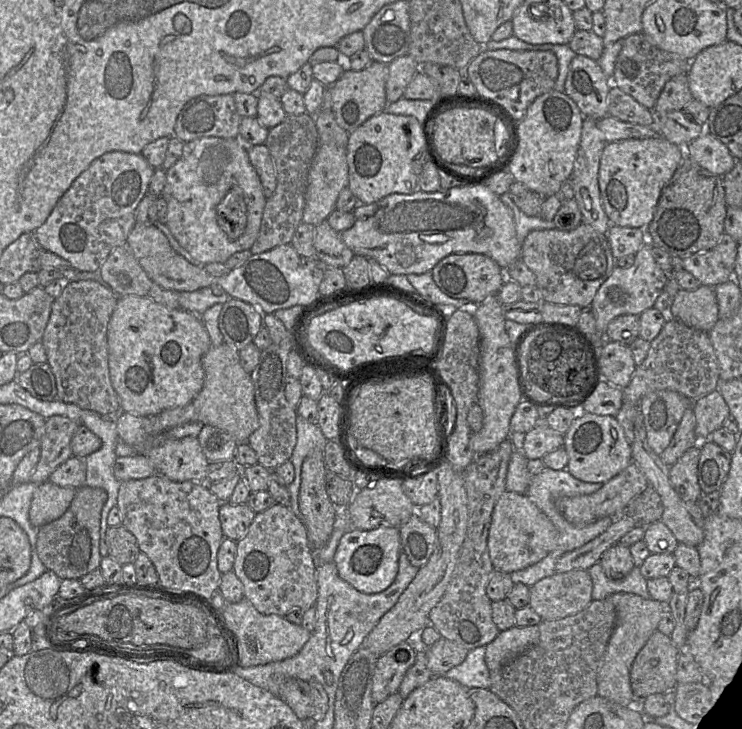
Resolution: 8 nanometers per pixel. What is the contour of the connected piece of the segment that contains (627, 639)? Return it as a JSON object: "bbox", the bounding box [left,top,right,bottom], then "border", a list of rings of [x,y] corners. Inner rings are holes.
{"bbox":[598,593,668,706],"border":[[[615,593],[608,599],[615,607],[617,620],[598,672],[598,695],[621,706],[638,706],[640,702],[636,701],[631,689],[631,666],[649,637],[658,630],[664,612],[668,611],[667,603],[647,600],[632,593]]]}

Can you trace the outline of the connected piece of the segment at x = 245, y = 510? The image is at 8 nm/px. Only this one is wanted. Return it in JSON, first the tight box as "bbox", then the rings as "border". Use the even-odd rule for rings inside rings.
{"bbox":[219,502,256,542],"border":[[[221,502],[219,520],[225,538],[235,542],[243,539],[256,515],[247,503]]]}

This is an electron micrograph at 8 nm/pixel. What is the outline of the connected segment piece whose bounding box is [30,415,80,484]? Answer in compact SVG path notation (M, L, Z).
M53 415L46 419L40 443L40 458L30 482L44 483L52 472L72 456L71 439L80 425L68 417Z

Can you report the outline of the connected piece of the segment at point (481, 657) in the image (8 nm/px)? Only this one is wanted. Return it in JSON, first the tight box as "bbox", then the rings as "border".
{"bbox":[443,647,491,688],"border":[[[486,647],[469,650],[466,659],[458,666],[443,674],[467,688],[485,688],[491,686],[490,671],[485,663]]]}

